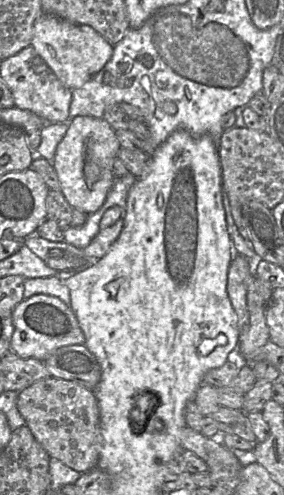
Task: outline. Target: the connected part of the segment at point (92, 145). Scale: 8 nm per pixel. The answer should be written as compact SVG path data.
M77 116L70 119L69 128L56 148L52 164L61 192L73 209L93 214L103 205L115 180L112 167L120 149L115 130L103 118Z

